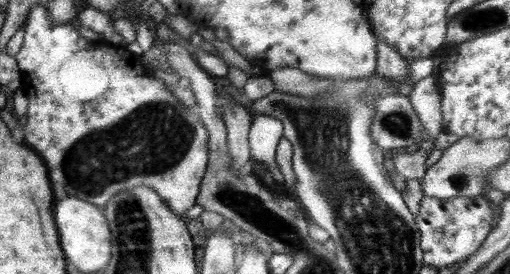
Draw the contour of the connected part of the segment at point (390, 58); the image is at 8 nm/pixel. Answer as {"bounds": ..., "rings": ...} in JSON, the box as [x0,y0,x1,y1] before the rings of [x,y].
{"bounds":[376,39,414,96],"rings":[[[384,39],[377,40],[376,52],[378,52],[378,59],[376,59],[378,77],[398,81],[400,86],[398,86],[396,94],[410,96],[414,82],[408,80],[408,62],[406,62],[406,59],[403,59]]]}

